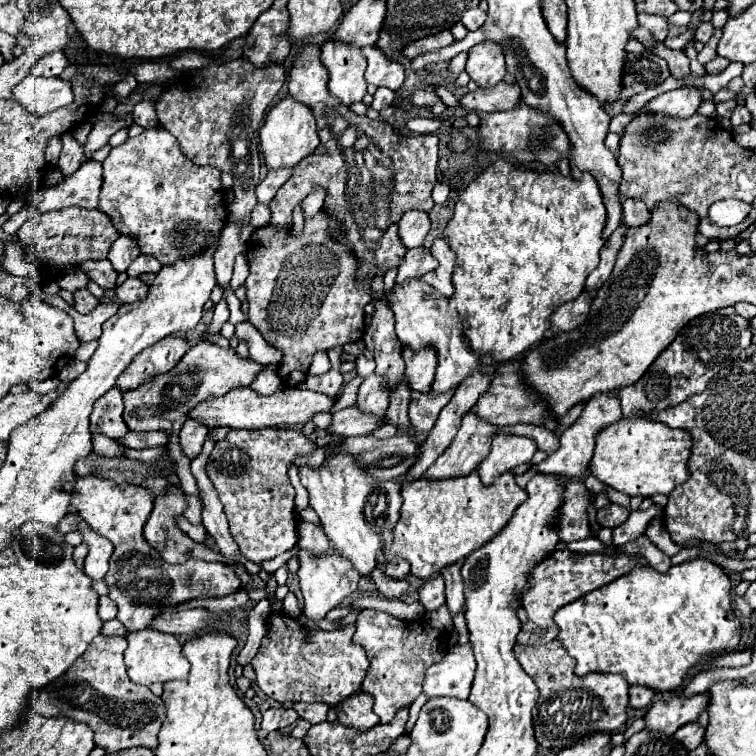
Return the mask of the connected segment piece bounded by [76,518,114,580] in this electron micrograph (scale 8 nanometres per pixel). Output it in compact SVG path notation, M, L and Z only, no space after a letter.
M80 518L80 524L76 528L84 542L88 544L88 556L86 556L86 566L88 566L88 576L92 580L100 580L104 578L104 574L108 572L108 560L110 560L110 554L114 550L114 546L104 540L102 536L96 536L96 532L92 532L92 528L88 528L88 524L84 524L84 520Z

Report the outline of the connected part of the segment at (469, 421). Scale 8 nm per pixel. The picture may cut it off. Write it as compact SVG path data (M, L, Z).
M474 412L462 418L462 426L452 444L440 454L440 458L424 474L428 480L450 480L468 476L476 464L488 454L490 440L496 434L496 426L480 420Z

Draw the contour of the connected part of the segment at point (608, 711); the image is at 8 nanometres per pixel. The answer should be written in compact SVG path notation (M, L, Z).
M552 640L544 646L516 644L514 654L540 690L532 716L534 736L542 748L556 754L576 744L576 740L584 740L584 736L594 736L596 732L612 734L626 722L630 686L624 678L612 674L590 674L584 678L576 676L576 660L564 652L560 640Z

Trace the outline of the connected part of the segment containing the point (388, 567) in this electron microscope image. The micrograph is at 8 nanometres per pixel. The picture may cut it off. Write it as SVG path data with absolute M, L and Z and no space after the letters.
M392 560L384 564L384 572L388 578L406 578L410 572L410 564L406 560Z

